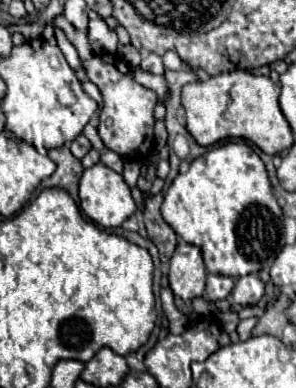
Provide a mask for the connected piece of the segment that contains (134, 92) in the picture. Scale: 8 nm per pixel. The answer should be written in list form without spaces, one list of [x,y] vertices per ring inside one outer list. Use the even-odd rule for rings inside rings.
[[[94,55],[90,61],[84,63],[88,79],[100,89],[104,105],[100,109],[100,125],[98,135],[104,145],[116,151],[122,157],[148,157],[154,149],[154,105],[156,93],[140,83],[136,83],[130,67],[116,59],[114,55]]]

